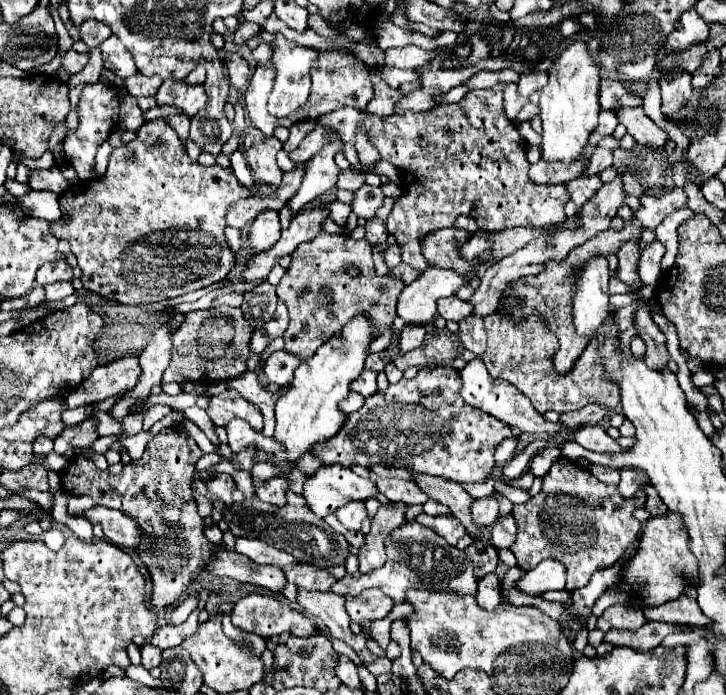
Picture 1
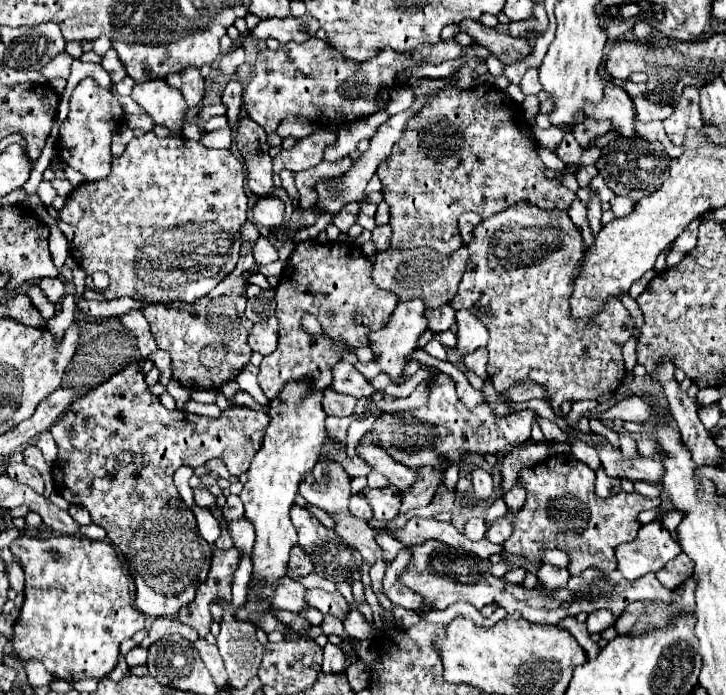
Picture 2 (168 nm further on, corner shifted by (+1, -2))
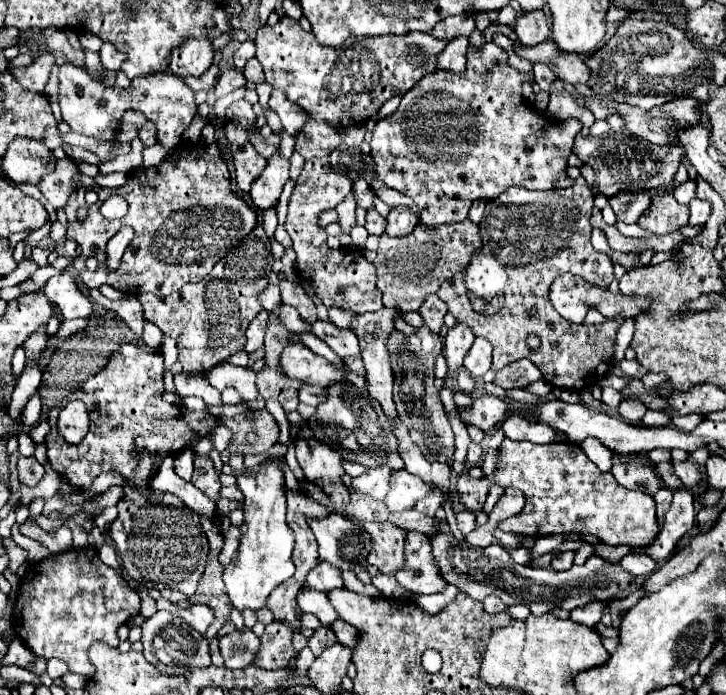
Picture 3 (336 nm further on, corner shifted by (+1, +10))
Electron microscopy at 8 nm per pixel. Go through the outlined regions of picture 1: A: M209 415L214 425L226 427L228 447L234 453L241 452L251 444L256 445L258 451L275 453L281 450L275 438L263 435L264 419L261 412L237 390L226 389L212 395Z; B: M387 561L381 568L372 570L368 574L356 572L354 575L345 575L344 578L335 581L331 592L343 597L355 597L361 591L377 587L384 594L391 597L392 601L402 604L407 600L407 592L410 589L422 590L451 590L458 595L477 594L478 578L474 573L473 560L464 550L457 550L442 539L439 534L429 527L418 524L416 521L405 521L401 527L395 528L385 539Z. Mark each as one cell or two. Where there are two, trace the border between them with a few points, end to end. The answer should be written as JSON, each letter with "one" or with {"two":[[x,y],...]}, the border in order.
{"A":{"two":[[225,426],[233,418],[240,418],[261,432]]},"B":"one"}

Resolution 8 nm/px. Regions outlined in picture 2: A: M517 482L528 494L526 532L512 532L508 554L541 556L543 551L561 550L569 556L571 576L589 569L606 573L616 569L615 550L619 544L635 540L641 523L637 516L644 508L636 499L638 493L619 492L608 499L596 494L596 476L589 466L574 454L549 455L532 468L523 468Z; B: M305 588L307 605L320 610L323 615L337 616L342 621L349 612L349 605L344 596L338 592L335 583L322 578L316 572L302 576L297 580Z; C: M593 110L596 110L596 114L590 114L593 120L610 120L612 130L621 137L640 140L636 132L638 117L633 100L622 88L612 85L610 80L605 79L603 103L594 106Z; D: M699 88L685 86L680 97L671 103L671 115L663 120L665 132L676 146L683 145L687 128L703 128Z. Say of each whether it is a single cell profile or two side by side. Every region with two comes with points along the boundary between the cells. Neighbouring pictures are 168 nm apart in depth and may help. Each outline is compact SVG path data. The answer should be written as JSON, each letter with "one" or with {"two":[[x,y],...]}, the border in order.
{"A":"one","B":{"two":[[305,589],[323,588],[336,590]]},"C":"one","D":"one"}

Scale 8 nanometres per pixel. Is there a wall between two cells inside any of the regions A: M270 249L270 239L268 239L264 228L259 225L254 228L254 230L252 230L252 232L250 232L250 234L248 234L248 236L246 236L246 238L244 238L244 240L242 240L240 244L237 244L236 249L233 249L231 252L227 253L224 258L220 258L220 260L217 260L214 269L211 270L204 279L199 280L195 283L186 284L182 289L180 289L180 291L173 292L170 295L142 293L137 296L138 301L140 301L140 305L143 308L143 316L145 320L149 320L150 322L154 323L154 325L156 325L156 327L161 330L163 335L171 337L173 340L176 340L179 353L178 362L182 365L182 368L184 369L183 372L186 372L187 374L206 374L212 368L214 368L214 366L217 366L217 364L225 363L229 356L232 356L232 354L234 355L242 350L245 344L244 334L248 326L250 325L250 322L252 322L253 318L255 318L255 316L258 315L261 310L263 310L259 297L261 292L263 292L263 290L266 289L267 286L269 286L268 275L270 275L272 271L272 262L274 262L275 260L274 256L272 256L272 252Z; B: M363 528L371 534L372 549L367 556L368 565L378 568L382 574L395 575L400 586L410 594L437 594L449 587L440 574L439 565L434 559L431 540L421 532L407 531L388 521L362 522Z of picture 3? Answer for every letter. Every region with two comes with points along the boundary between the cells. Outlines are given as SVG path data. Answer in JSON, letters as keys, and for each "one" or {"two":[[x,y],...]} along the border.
{"A":"one","B":{"two":[[409,531],[406,534],[404,547],[405,563],[395,575]]}}

